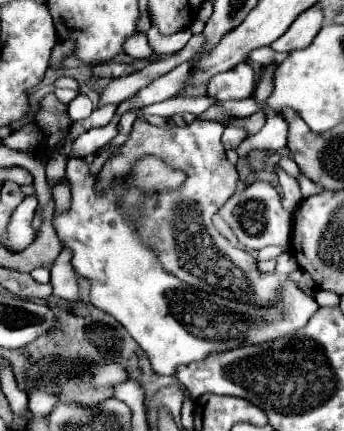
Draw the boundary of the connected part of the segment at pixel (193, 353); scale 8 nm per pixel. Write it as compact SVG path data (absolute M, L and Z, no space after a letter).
M143 156L135 160L127 178L115 180L109 190L97 194L97 176L91 174L91 164L83 158L69 158L65 177L71 186L71 206L65 212L53 214L53 228L63 248L73 252L71 264L77 276L89 280L93 288L91 304L111 314L127 328L131 338L149 354L151 370L155 374L171 376L179 364L203 360L211 352L259 344L291 334L303 328L317 312L319 306L311 296L303 294L295 282L283 280L281 300L271 308L255 308L225 300L225 320L193 324L193 308L199 296L189 284L161 268L157 252L141 240L137 228L131 226L133 216L121 206L121 190L139 188L147 196L155 196L179 188L185 182L185 172L169 168L169 164L157 156Z

